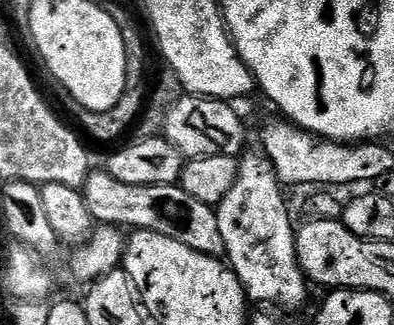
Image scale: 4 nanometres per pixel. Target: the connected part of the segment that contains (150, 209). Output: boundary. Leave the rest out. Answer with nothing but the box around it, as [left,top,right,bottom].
[81,168,225,258]

